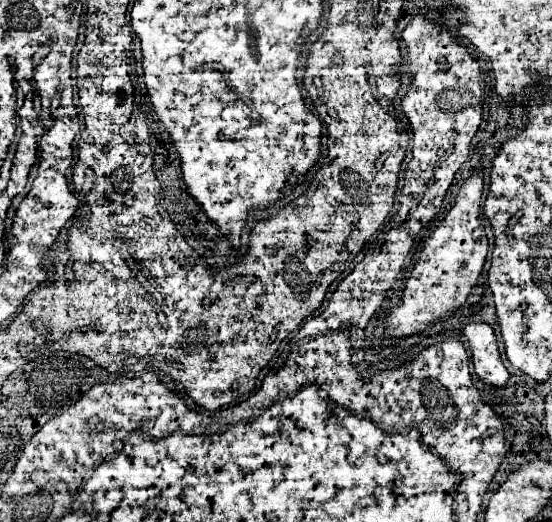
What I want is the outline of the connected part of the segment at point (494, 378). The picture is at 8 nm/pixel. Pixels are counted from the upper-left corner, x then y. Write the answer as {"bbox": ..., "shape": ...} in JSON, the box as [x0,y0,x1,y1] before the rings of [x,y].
{"bbox":[464,323,510,387],"shape":[[[470,323],[464,327],[464,335],[468,337],[476,375],[488,385],[504,387],[510,375],[500,361],[494,329],[488,323]]]}

